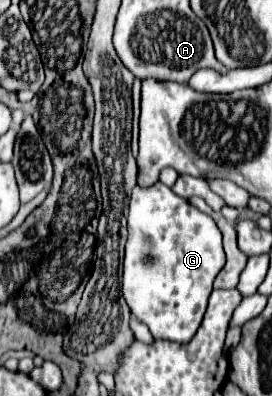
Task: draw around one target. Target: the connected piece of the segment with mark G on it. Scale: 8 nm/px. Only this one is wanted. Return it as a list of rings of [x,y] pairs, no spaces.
[[[162,182],[150,188],[134,188],[128,214],[122,294],[130,312],[150,328],[156,340],[186,344],[194,338],[206,312],[212,282],[222,266],[222,234],[210,216],[172,194],[172,188]]]

